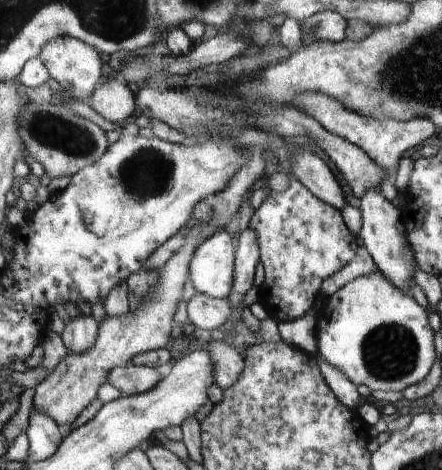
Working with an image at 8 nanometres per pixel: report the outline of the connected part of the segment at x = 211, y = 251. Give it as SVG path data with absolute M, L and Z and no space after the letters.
M220 229L198 247L193 260L190 261L190 281L196 292L210 295L217 299L227 299L233 292L234 281L234 243L232 235Z

